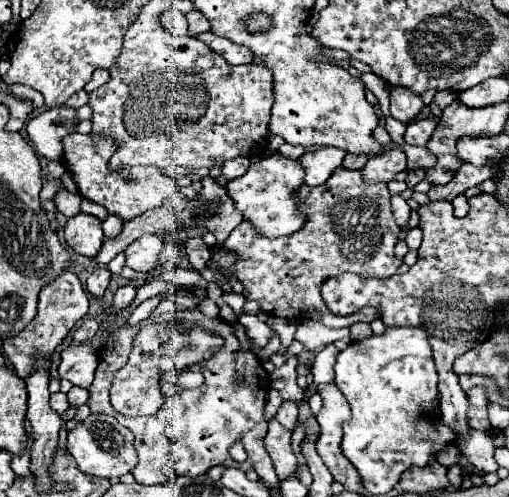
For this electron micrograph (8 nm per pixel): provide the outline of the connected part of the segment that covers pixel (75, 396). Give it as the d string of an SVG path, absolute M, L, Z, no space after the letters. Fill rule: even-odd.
M72 386L70 392L68 392L68 402L72 406L82 406L88 402L88 390L80 388L80 386Z

